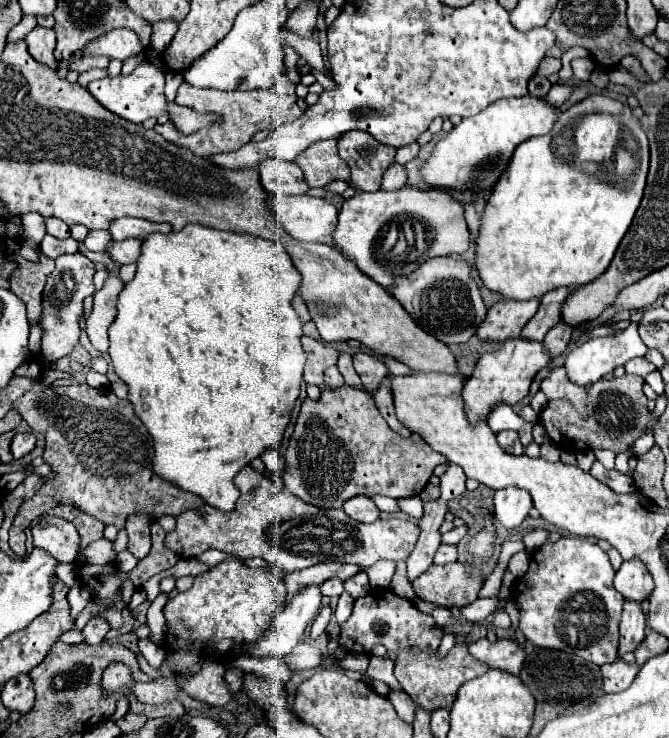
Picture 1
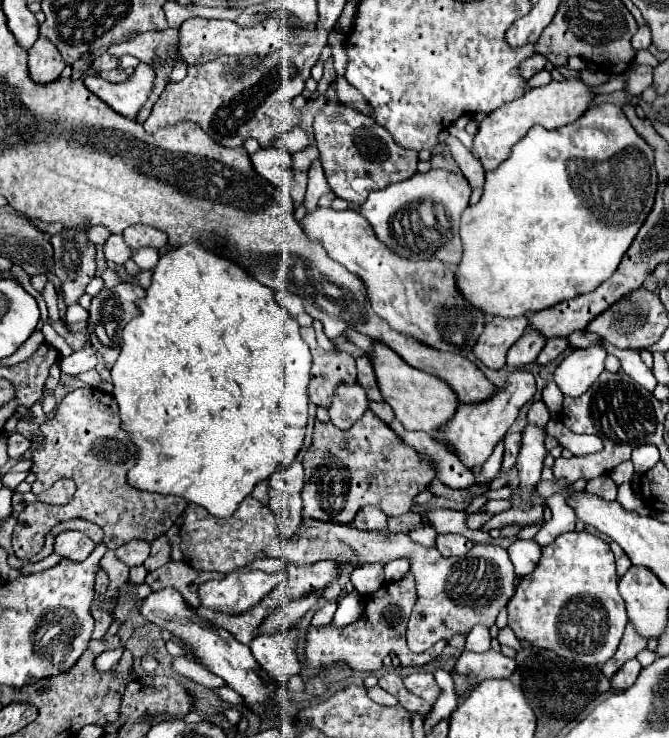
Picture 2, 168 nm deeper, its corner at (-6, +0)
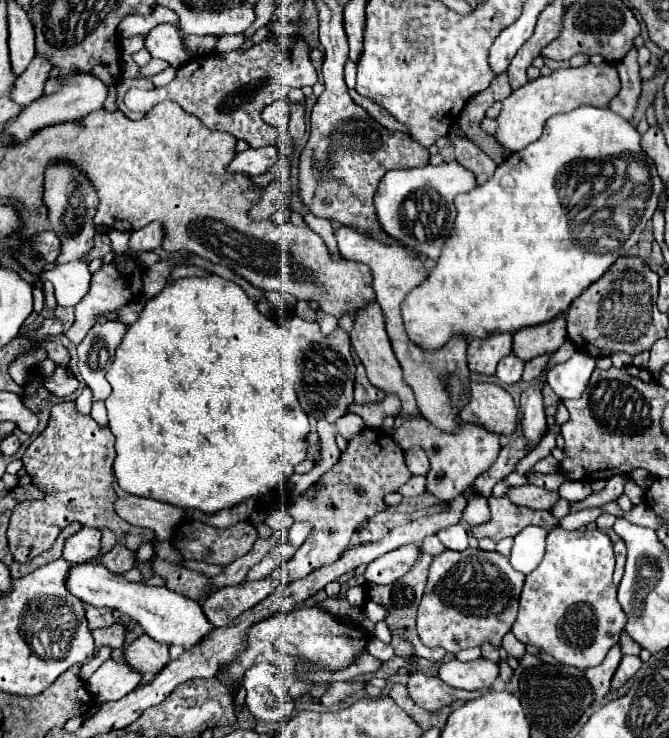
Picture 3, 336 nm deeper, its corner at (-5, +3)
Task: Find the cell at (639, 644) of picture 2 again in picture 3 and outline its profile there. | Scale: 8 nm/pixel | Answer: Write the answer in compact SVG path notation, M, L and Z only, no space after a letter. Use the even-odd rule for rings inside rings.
M614 646L614 648L610 648L610 652L608 652L608 656L604 658L602 664L584 670L584 676L586 676L588 684L590 684L592 690L594 690L594 702L602 702L602 698L608 694L608 690L610 690L610 680L612 680L614 672L616 672L620 660L622 660L620 646Z

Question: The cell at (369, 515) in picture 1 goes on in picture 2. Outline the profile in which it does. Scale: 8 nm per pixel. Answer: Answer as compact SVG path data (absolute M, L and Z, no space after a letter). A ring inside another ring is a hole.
M363 507L353 519L353 527L365 531L387 529L387 515L379 507Z

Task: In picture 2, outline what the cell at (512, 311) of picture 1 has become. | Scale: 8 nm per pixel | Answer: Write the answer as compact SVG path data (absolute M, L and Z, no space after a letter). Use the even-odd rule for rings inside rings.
M525 315L513 317L513 319L501 319L493 317L489 325L485 325L485 331L477 339L473 353L477 359L481 359L491 369L501 369L505 365L505 355L509 347L523 335L523 331L529 327L529 319Z

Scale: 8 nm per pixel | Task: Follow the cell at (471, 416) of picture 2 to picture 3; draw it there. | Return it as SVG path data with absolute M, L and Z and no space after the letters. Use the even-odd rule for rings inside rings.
M416 412L416 416L406 420L392 434L392 438L396 440L396 444L400 444L402 450L420 446L424 448L424 452L428 452L430 470L426 474L426 492L436 496L440 502L450 502L456 496L460 496L482 472L490 468L490 464L498 458L500 452L498 434L492 434L476 424L464 424L464 422L460 422L458 430L460 432L456 434L446 434L438 428L432 428L432 424L422 414Z

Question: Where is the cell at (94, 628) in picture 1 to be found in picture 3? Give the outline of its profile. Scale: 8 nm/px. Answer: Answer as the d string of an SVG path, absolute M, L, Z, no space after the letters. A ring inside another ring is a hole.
M84 606L86 610L86 620L88 620L88 628L96 630L96 628L104 628L104 626L112 626L114 618L112 618L112 610L110 608L92 608L92 606Z

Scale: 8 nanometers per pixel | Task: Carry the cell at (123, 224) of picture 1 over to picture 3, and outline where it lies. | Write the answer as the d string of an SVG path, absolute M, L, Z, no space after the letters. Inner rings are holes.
M150 222L148 226L136 230L130 234L130 248L138 250L138 252L152 252L156 250L164 240L164 232L162 232L162 224L160 222Z

